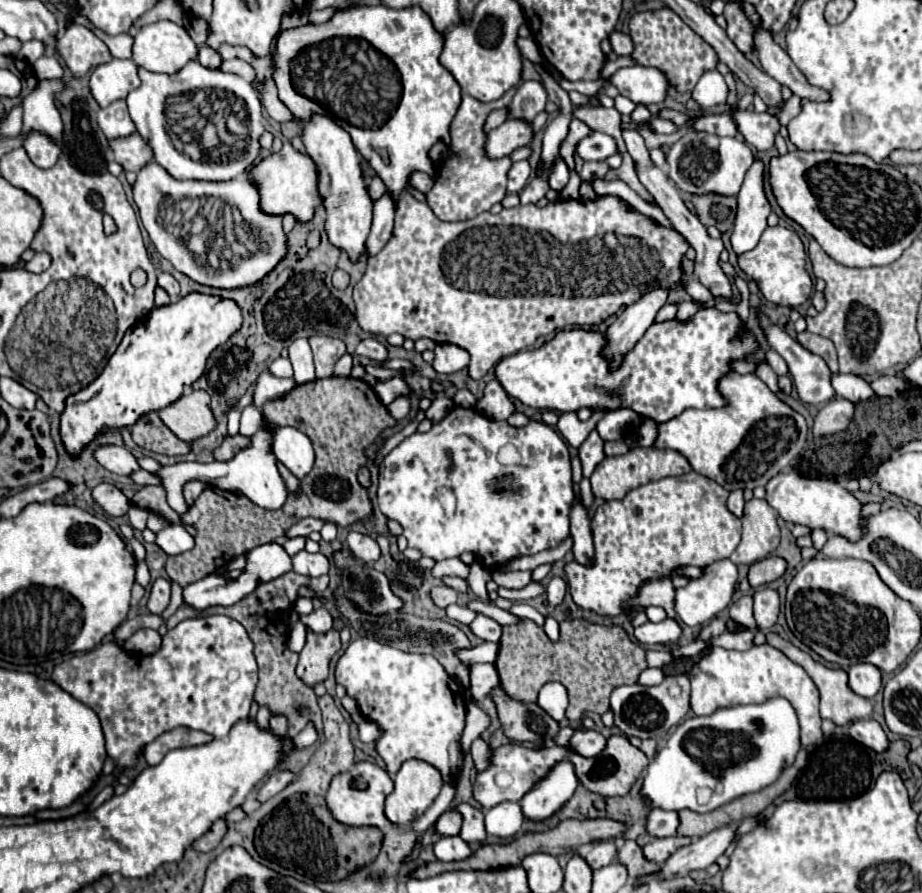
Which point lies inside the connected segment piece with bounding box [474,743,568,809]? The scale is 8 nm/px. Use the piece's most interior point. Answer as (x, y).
(515, 769)

